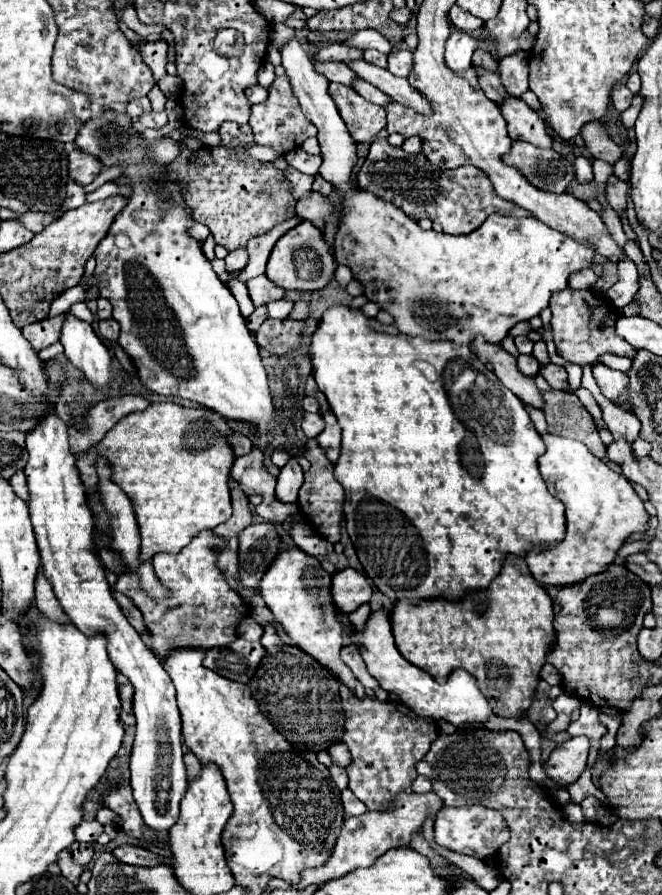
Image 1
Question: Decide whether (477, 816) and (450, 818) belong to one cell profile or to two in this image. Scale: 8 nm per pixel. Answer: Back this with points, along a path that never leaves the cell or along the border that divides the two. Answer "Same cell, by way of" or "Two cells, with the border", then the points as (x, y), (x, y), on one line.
Same cell, by way of (463, 817)

